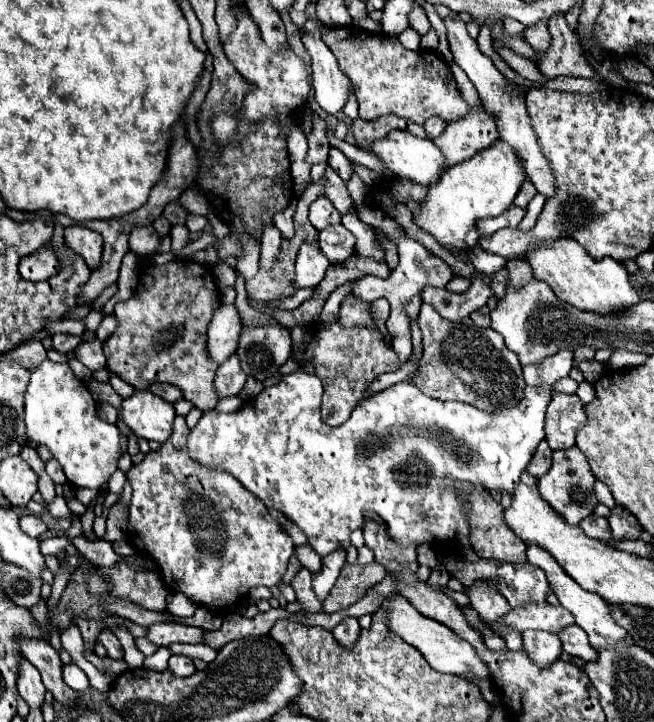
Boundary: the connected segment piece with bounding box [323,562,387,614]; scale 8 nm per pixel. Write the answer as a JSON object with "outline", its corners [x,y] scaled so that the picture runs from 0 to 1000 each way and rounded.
{"outline":[[[549,778],[528,781],[503,825],[494,831],[494,845],[506,850],[518,848],[521,842],[534,842],[537,837],[552,831],[564,814],[580,809],[589,798],[592,789],[583,787],[583,781],[576,778],[567,778],[561,784],[552,784]]]}

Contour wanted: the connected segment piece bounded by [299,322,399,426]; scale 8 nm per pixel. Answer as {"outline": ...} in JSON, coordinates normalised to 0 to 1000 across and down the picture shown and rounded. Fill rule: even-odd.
{"outline":[[[509,446],[503,454],[482,452],[479,471],[469,485],[457,490],[460,504],[479,501],[482,515],[494,529],[497,546],[491,560],[491,576],[503,590],[521,590],[540,571],[540,565],[561,548],[561,535],[586,515],[601,515],[610,507],[604,485],[586,471],[580,457],[561,454],[524,454],[518,446]]]}

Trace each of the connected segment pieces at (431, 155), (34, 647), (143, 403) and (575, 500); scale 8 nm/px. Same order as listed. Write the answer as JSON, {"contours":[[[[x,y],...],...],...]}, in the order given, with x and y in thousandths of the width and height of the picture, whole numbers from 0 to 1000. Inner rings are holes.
{"contours":[[[[601,180],[595,183],[595,188],[589,188],[586,194],[580,194],[576,199],[570,199],[567,211],[573,211],[589,230],[604,238],[613,247],[622,247],[628,252],[647,255],[647,258],[662,258],[668,255],[677,233],[680,233],[680,213],[674,211],[674,205],[668,205],[662,199],[662,194],[656,191],[638,191],[628,183],[619,180]]],[[[32,884],[29,886],[29,898],[35,903],[35,909],[63,931],[66,947],[72,956],[78,956],[78,961],[84,964],[84,970],[96,972],[96,975],[112,975],[121,970],[121,961],[115,956],[109,956],[96,939],[93,939],[93,928],[96,928],[96,917],[87,906],[87,900],[69,889],[69,886],[54,886],[54,884]]],[[[209,540],[197,554],[185,557],[185,582],[216,607],[237,609],[237,612],[255,612],[265,598],[265,582],[268,582],[268,565],[261,557],[246,554],[243,548],[234,548],[228,540]]],[[[885,620],[870,623],[852,623],[846,626],[846,645],[843,651],[824,662],[824,681],[827,687],[870,723],[885,726],[891,717],[904,715],[913,701],[910,687],[910,659],[904,654],[904,645],[894,634],[894,629]]]]}

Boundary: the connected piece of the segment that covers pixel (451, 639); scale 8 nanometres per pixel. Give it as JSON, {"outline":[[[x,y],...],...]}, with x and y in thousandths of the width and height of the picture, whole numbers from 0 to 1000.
{"outline":[[[607,823],[598,825],[598,831],[589,834],[586,839],[595,842],[595,870],[604,878],[610,878],[622,892],[635,895],[668,931],[696,934],[696,936],[723,936],[729,942],[751,942],[748,922],[729,909],[723,895],[717,889],[705,886],[693,873],[687,873],[683,867],[677,867],[659,856],[644,853],[622,831],[613,831]]]}

